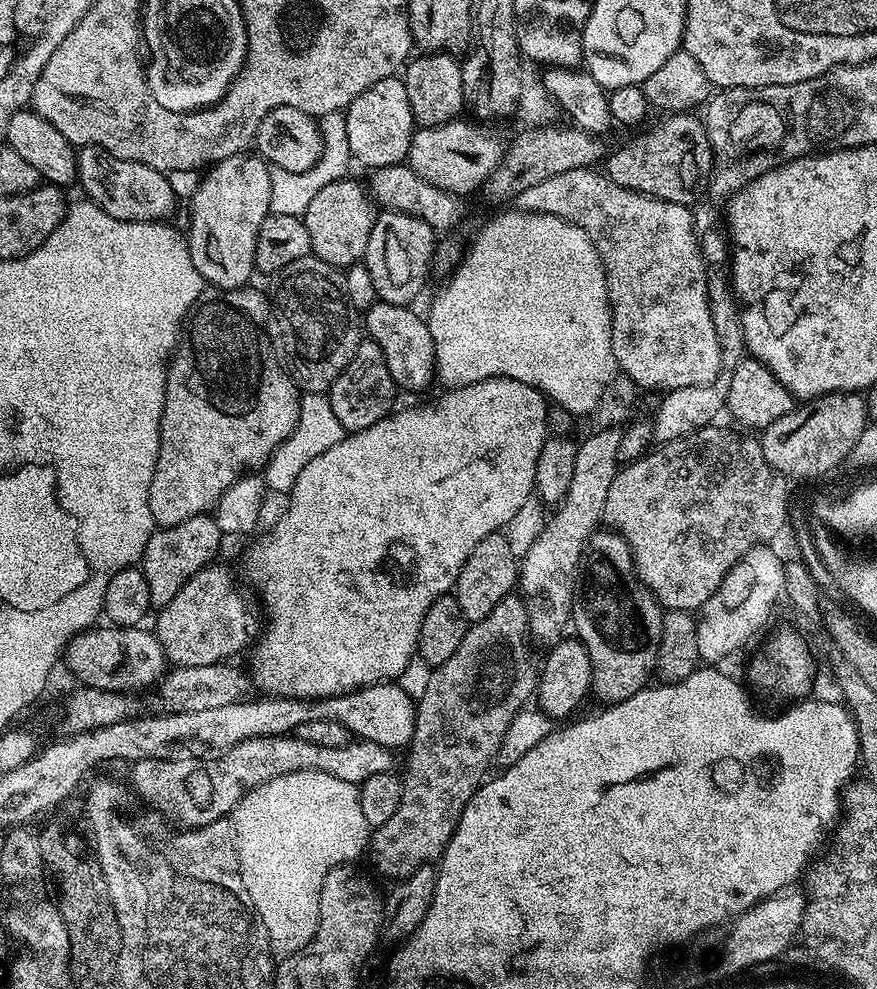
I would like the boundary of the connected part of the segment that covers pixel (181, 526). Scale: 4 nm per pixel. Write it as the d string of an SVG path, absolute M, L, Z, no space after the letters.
M205 514L186 518L169 528L153 531L151 538L148 539L144 547L142 561L142 571L146 578L146 586L150 586L150 602L153 609L164 608L166 602L170 602L170 598L174 598L174 594L178 594L178 590L182 590L182 586L186 586L186 582L190 578L194 578L194 574L198 574L198 570L208 567L217 559L216 551L220 548L220 524L214 517L215 515Z

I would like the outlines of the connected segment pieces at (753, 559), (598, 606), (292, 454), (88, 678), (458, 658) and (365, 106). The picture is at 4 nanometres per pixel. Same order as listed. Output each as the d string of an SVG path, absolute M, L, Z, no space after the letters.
M769 545L752 547L698 610L696 633L703 663L720 664L748 643L767 622L774 604L785 597L785 563L771 548Z
M597 530L588 538L584 559L580 561L578 579L572 597L571 627L586 646L592 667L592 692L605 705L621 704L626 698L645 691L656 670L656 659L662 642L665 609L660 607L656 595L644 585L636 574L632 551L617 532Z
M318 392L301 395L300 413L294 430L288 438L276 447L274 454L262 469L267 491L269 493L291 493L298 474L302 474L306 464L314 458L318 458L318 454L330 450L330 446L334 446L338 441L343 440L345 435L344 427L338 422L338 418L334 418L334 410L330 406L327 395Z
M92 626L87 632L79 632L62 657L63 663L80 679L86 688L107 692L139 693L139 688L151 689L160 683L165 671L164 647L158 642L155 631L147 627L118 628Z
M513 594L502 598L486 618L469 623L458 650L446 658L446 662L435 665L424 684L424 693L415 701L416 725L412 742L407 749L408 773L403 773L402 802L394 810L394 818L382 827L375 829L370 836L372 860L393 881L399 882L404 877L414 874L423 864L439 861L444 855L444 847L450 842L462 810L470 802L477 788L485 783L484 771L488 763L493 763L502 738L521 710L529 707L536 695L538 683L538 658L528 645L528 611L523 599Z
M399 75L374 82L370 90L362 90L344 112L346 118L346 142L355 163L365 164L368 170L394 166L407 161L412 134L416 131L416 119L410 110L410 98Z

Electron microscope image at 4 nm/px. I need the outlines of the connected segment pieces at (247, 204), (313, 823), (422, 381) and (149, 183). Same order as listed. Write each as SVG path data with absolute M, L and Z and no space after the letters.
M241 154L238 156L231 156L225 160L220 160L216 164L211 165L201 175L200 184L197 187L196 193L191 196L190 205L192 209L188 212L188 228L186 227L186 235L188 238L188 249L190 250L190 258L194 262L194 266L198 270L198 274L202 274L205 285L211 286L213 288L242 288L249 283L248 280L254 273L256 268L256 238L258 230L264 219L270 214L270 174L271 169L267 160L259 154Z
M314 770L295 772L267 780L250 790L236 803L230 814L232 829L236 832L236 856L240 859L240 877L254 902L254 910L262 918L277 957L293 956L314 938L318 930L318 898L322 882L331 868L352 862L356 852L352 848L365 847L366 836L352 832L361 827L360 801L340 800L342 785L338 778Z
M375 302L363 313L362 324L367 335L382 350L382 358L386 358L386 370L390 370L390 378L397 389L408 392L420 392L428 388L436 380L436 355L434 354L434 338L430 338L428 321L423 315L415 312L415 307L407 304L386 304Z
M81 147L76 158L76 170L79 187L84 187L83 195L119 220L160 222L168 218L172 207L178 204L165 173L142 162L112 156L101 148Z

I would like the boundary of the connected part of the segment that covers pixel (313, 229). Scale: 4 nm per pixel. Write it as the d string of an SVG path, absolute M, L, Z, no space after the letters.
M352 179L335 180L330 186L322 186L322 190L314 194L310 206L306 206L302 217L306 234L310 234L311 255L341 270L363 261L370 242L370 230L374 230L378 215L369 189Z

